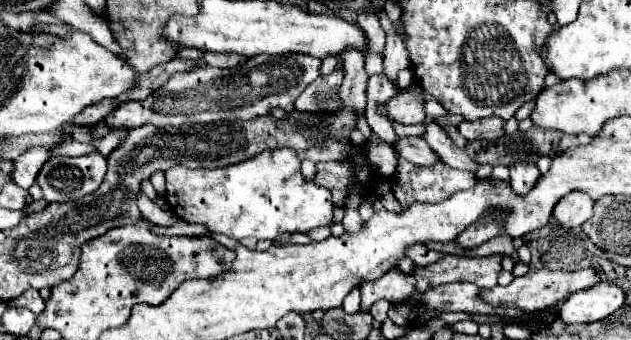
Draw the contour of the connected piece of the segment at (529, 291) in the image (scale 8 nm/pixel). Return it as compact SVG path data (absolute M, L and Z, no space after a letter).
M584 268L578 272L554 272L554 270L536 270L536 272L528 272L526 276L514 278L508 286L494 286L490 290L482 290L480 296L490 302L490 304L502 304L502 306L514 306L514 308L522 308L526 312L534 312L534 310L548 310L554 308L558 302L568 300L570 294L580 292L584 288L592 288L594 284L600 284L602 278L598 276L598 272L594 268Z

